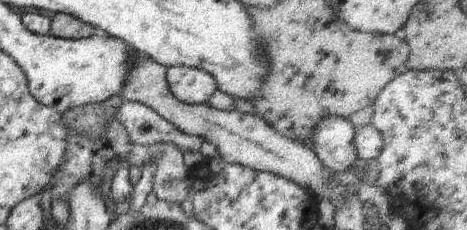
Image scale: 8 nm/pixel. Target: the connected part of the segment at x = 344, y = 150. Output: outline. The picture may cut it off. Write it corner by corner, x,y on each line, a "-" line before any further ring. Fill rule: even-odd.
327,115
319,120
314,126
312,151
317,155
317,158
324,164
325,167
330,168
336,173
351,169
354,166
356,155
356,148
354,142
354,127
351,122
343,117
337,115

